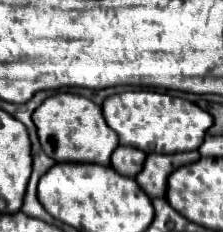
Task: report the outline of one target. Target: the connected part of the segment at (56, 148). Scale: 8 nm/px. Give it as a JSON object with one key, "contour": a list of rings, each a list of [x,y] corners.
{"contour":[[[57,92],[45,98],[33,112],[33,122],[37,126],[43,152],[55,162],[95,162],[109,166],[113,150],[119,146],[117,134],[107,126],[101,106],[79,94]]]}

